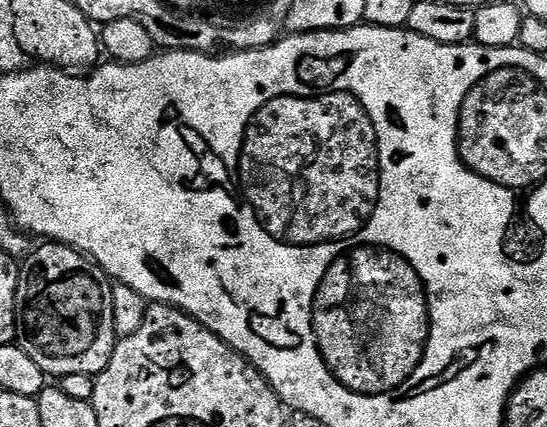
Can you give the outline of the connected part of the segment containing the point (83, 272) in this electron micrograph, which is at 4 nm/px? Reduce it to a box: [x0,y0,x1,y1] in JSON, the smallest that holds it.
[17,241,118,377]

